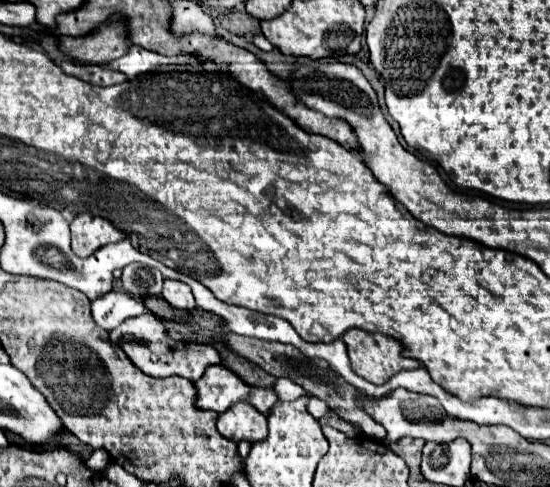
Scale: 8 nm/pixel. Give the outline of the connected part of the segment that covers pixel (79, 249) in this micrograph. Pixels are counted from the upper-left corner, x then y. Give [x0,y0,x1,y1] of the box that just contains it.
[71,212,125,258]

